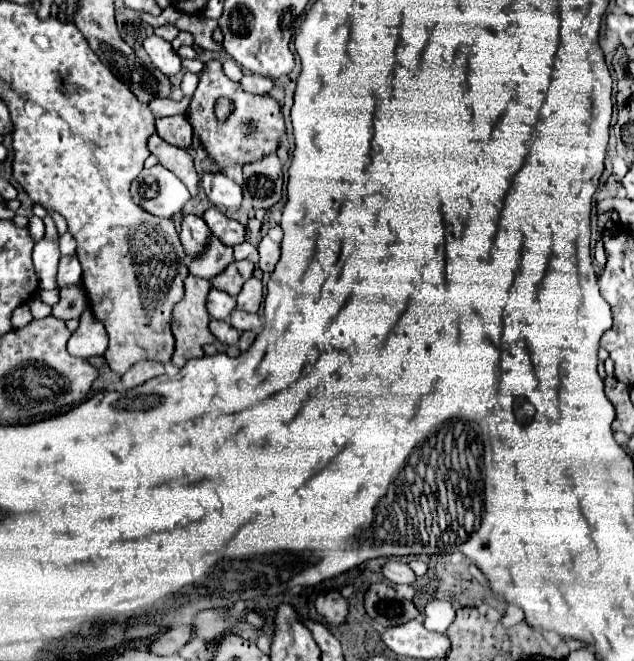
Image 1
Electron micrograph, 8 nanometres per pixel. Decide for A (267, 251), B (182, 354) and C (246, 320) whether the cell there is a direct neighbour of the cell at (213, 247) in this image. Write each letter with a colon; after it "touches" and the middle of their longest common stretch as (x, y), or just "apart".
A: apart
B: touches (200, 276)
C: apart

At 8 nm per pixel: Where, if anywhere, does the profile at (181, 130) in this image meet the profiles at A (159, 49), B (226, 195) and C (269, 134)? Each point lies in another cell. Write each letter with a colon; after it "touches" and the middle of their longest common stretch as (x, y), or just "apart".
A: apart
B: apart
C: touches (190, 123)

